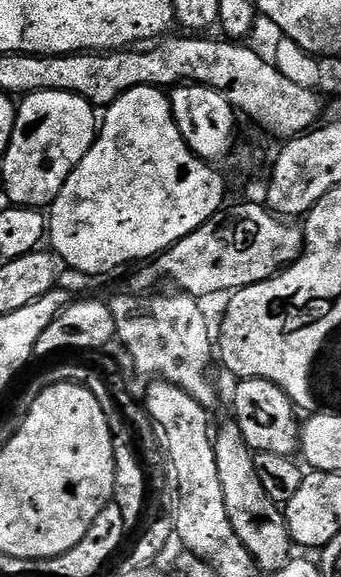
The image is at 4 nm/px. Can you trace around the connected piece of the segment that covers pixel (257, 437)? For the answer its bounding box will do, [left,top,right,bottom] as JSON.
[232,377,301,457]

